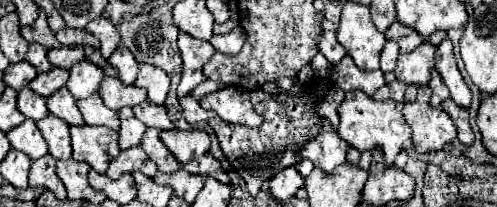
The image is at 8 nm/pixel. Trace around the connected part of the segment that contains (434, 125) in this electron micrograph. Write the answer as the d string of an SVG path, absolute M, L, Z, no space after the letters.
M420 85L414 101L404 101L402 113L412 127L412 145L416 153L430 153L442 149L456 137L452 117L430 105L430 87Z

